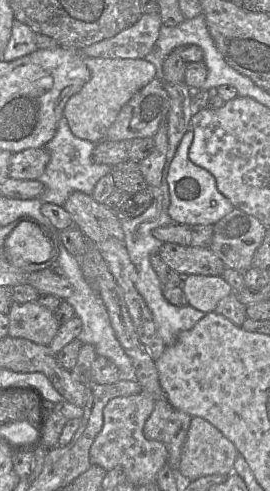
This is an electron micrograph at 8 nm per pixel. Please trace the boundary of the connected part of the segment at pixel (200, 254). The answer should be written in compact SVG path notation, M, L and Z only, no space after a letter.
M163 243L159 255L165 264L179 275L221 276L226 268L210 249Z

